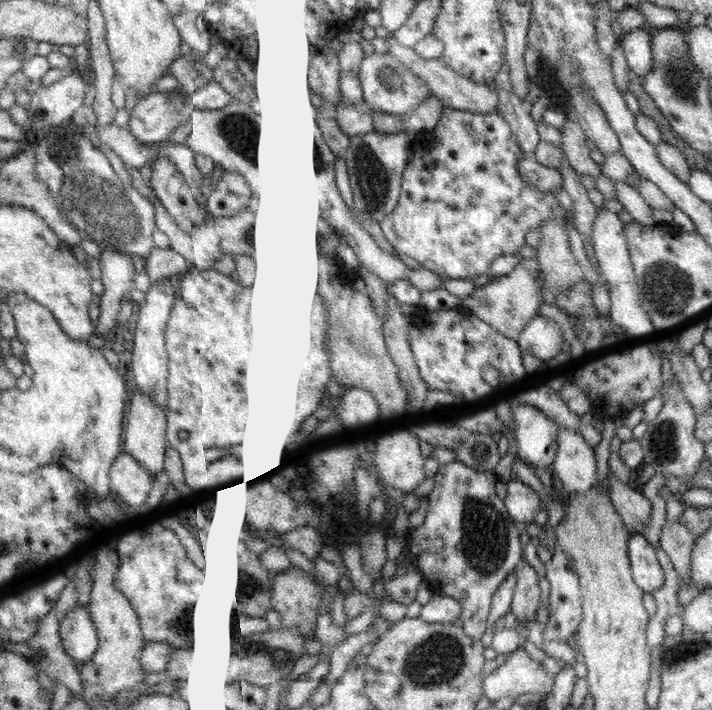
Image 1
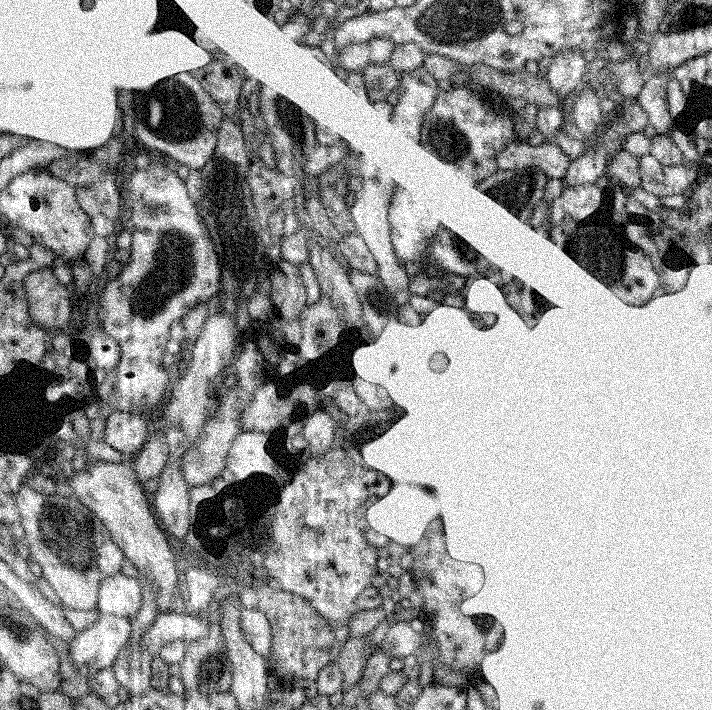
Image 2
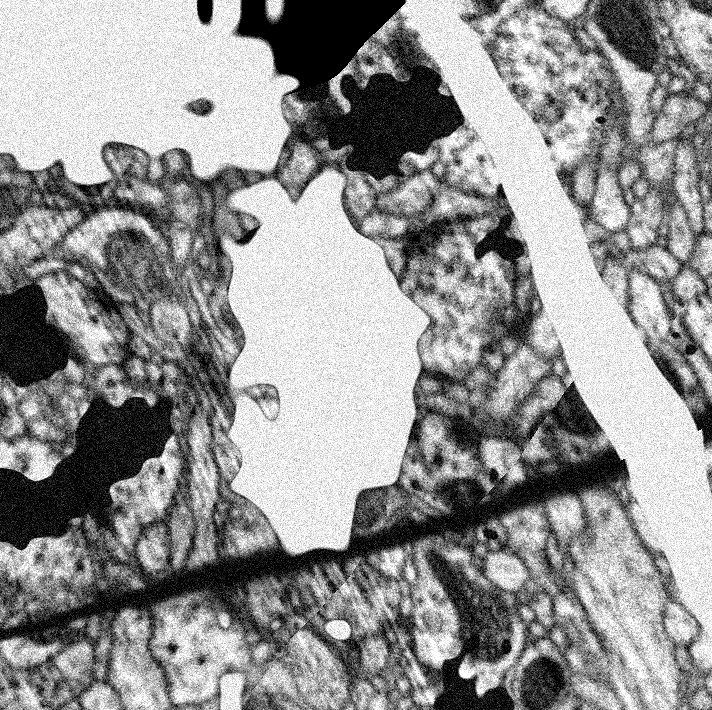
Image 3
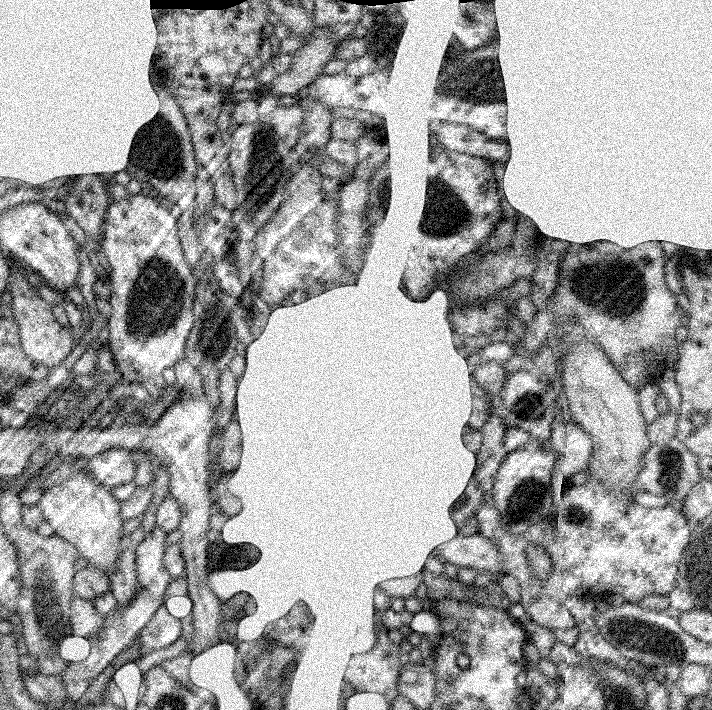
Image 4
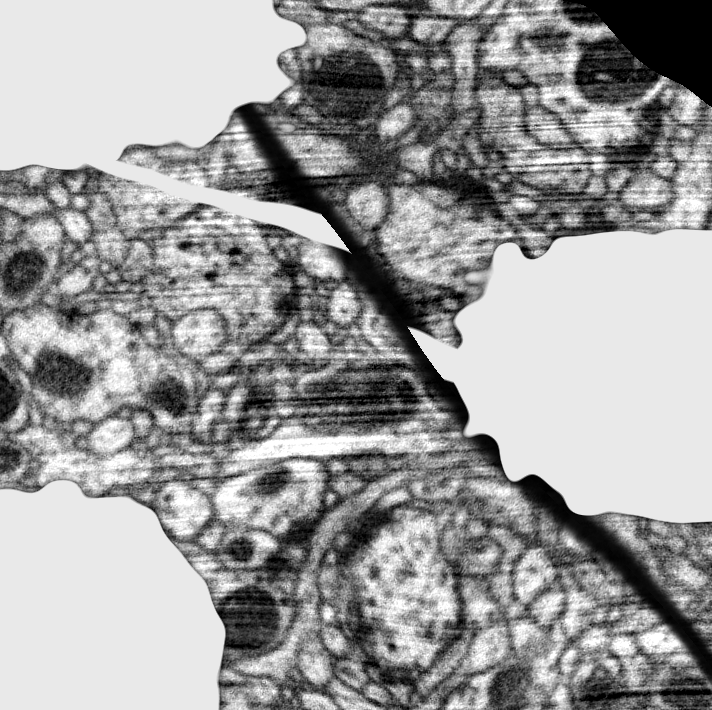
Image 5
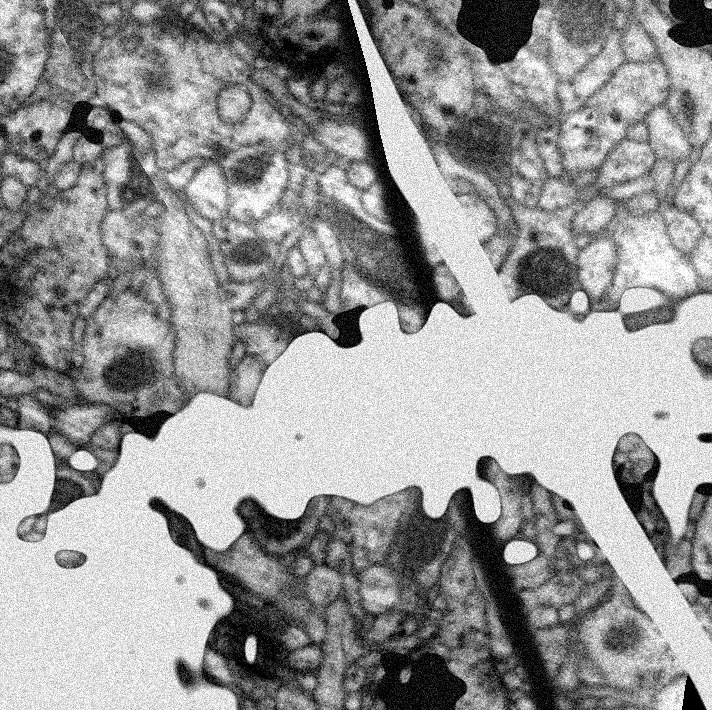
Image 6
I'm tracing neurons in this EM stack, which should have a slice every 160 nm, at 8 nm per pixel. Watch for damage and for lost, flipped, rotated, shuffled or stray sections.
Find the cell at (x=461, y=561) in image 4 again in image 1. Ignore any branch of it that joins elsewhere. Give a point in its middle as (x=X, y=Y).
(x=521, y=504)

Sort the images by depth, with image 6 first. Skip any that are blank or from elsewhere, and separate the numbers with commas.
6, 4, 2, 5, 3, 1

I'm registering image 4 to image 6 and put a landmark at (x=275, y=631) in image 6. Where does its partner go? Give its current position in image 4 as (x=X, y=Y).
(x=374, y=77)

